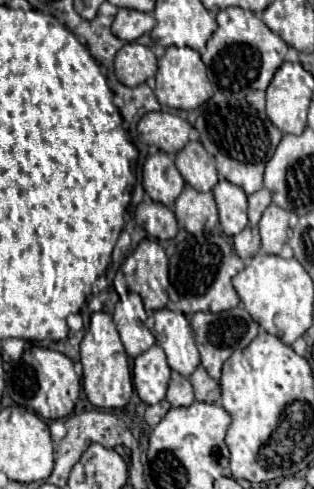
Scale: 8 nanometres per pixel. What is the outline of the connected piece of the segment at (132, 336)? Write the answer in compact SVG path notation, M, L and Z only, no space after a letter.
M131 292L131 294L127 294L127 298L123 298L121 302L115 304L113 322L119 330L125 352L131 358L139 356L149 346L155 344L155 338L149 332L149 328L145 326L145 320L147 320L147 314L143 310L143 302L141 302L139 294Z

